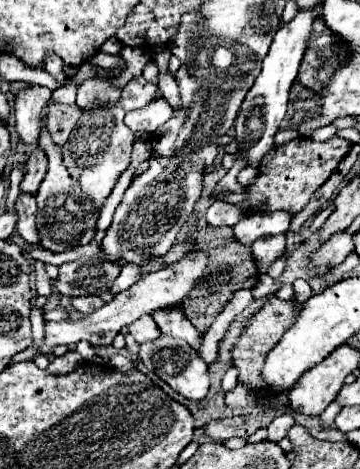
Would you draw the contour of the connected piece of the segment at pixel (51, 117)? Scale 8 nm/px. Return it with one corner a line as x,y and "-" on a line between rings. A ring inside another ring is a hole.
49,100
45,104
45,112
47,112
47,130
53,142
57,146
63,146
71,130
75,128
79,116
83,114
83,110
77,104
58,104

